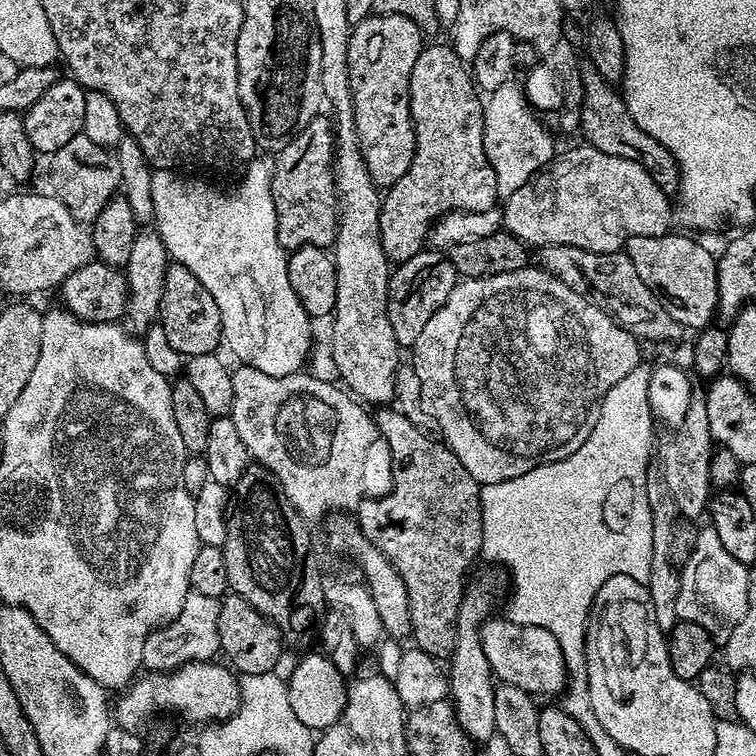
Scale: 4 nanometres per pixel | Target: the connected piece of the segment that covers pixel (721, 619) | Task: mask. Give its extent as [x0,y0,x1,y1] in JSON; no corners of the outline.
[678,526,749,638]

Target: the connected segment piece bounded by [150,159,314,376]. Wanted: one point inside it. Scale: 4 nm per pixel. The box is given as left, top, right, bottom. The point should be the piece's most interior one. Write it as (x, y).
(228, 240)

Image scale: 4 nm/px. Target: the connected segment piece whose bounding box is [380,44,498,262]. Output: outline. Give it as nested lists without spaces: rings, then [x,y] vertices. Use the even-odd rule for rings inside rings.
[[[436,44],[433,48],[425,47],[421,51],[410,74],[406,97],[408,112],[412,116],[412,129],[416,135],[416,149],[406,174],[391,184],[380,202],[380,245],[389,261],[403,262],[425,251],[433,225],[449,212],[475,213],[497,207],[498,183],[483,150],[484,104],[476,95],[478,89],[472,74],[451,47],[443,48]]]

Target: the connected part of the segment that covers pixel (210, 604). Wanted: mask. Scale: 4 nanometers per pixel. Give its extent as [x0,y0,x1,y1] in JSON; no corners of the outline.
[142,591,220,674]

